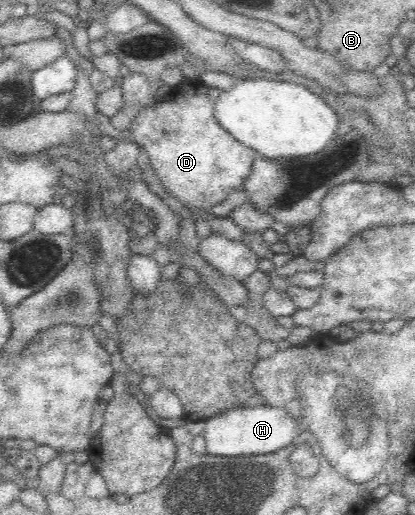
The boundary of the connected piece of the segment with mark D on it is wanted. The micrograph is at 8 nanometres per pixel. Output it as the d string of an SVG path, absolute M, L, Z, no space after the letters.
M200 78L189 83L179 83L170 92L151 104L144 106L131 121L127 136L143 148L153 171L161 180L167 193L179 200L184 207L199 214L209 214L209 210L221 204L233 190L244 186L253 167L257 152L241 144L225 132L215 119L215 104L221 96L221 89L203 85Z

